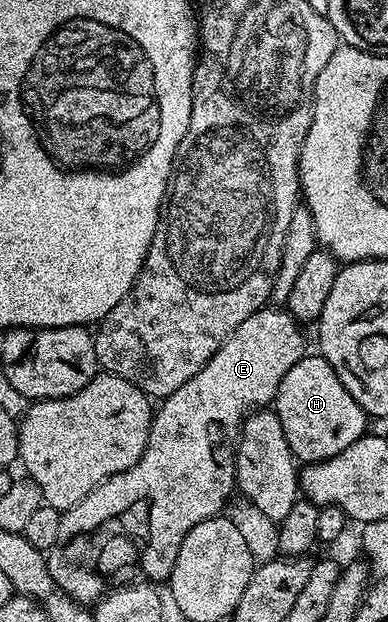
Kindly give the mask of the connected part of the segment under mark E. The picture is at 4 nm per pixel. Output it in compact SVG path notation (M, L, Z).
M265 305L250 317L246 317L246 321L242 321L242 325L238 325L238 329L234 329L234 333L230 333L230 337L226 337L224 344L205 361L202 369L198 369L198 373L194 373L194 377L190 377L190 381L186 381L186 385L182 385L182 389L174 389L174 393L167 395L159 406L155 408L152 417L152 428L146 441L146 449L139 461L130 469L126 469L122 473L110 477L102 485L98 485L89 495L82 497L82 501L78 501L78 505L74 505L69 511L61 514L60 523L63 525L64 531L79 531L82 534L83 531L88 531L88 527L156 527L156 539L152 539L152 548L150 548L152 571L147 578L152 581L158 581L159 579L164 579L164 581L171 580L172 566L176 560L176 553L173 550L174 540L177 538L178 533L194 529L194 525L219 516L223 512L220 510L223 509L224 502L228 499L228 494L234 491L236 487L236 444L240 441L242 421L247 419L253 411L267 408L275 400L278 385L282 385L282 377L286 377L286 372L299 359L304 358L306 348L304 348L304 335L300 331L303 330L301 324L297 323L296 318L288 310L281 309L276 305Z

